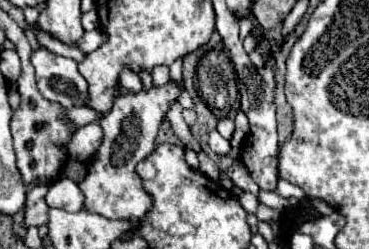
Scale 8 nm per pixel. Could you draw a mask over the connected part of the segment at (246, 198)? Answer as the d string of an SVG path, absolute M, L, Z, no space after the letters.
M240 192L238 194L238 200L240 200L240 204L242 204L242 208L246 210L246 212L256 212L256 206L258 206L258 200L256 200L256 196L252 196L250 192Z

